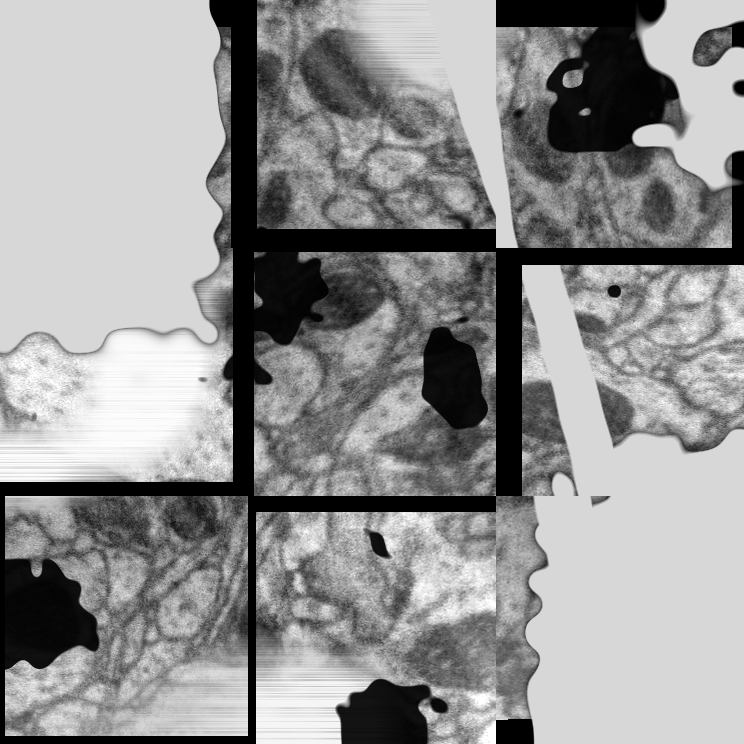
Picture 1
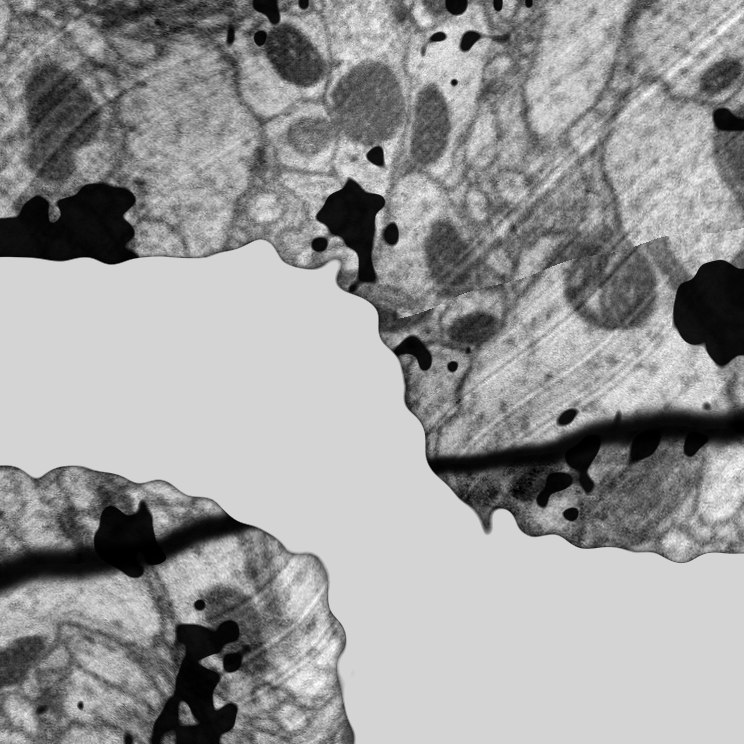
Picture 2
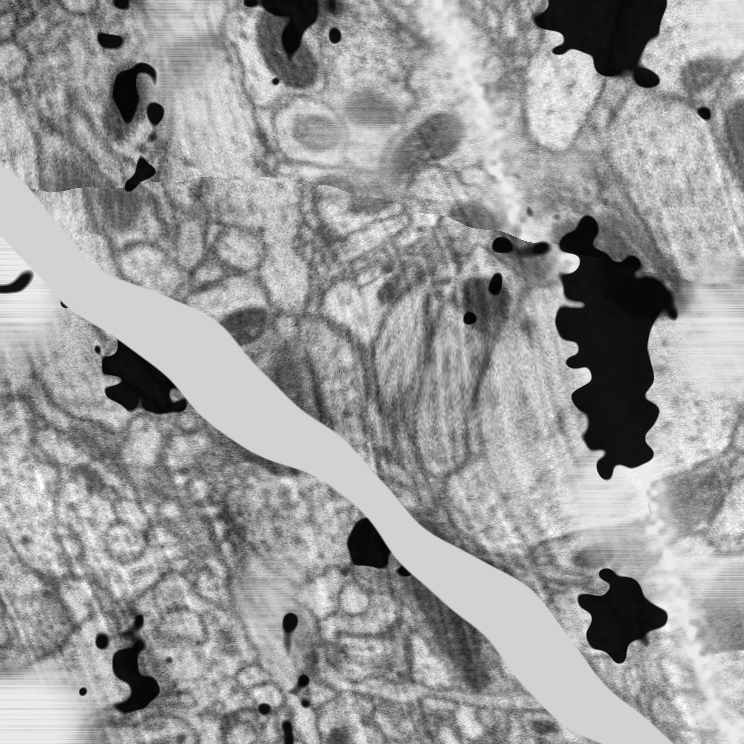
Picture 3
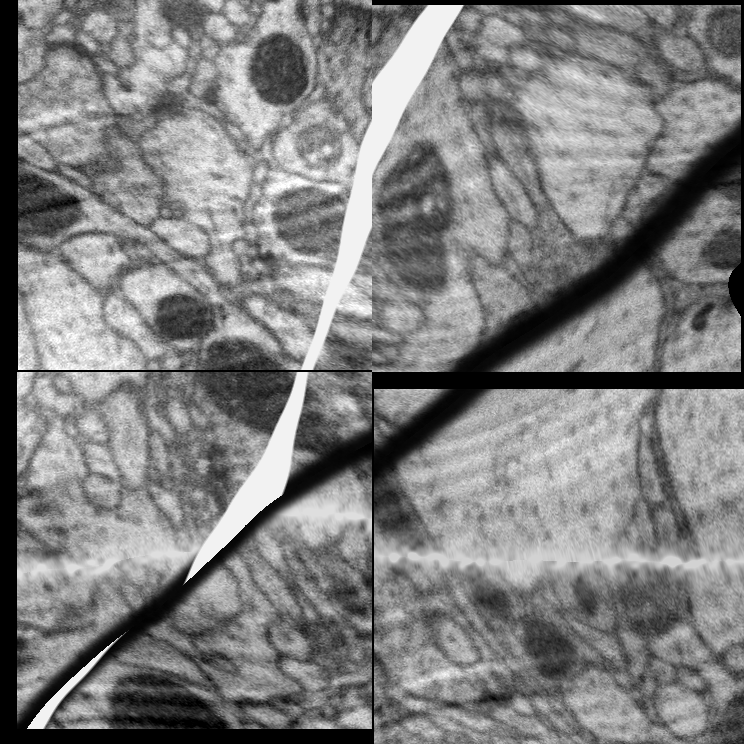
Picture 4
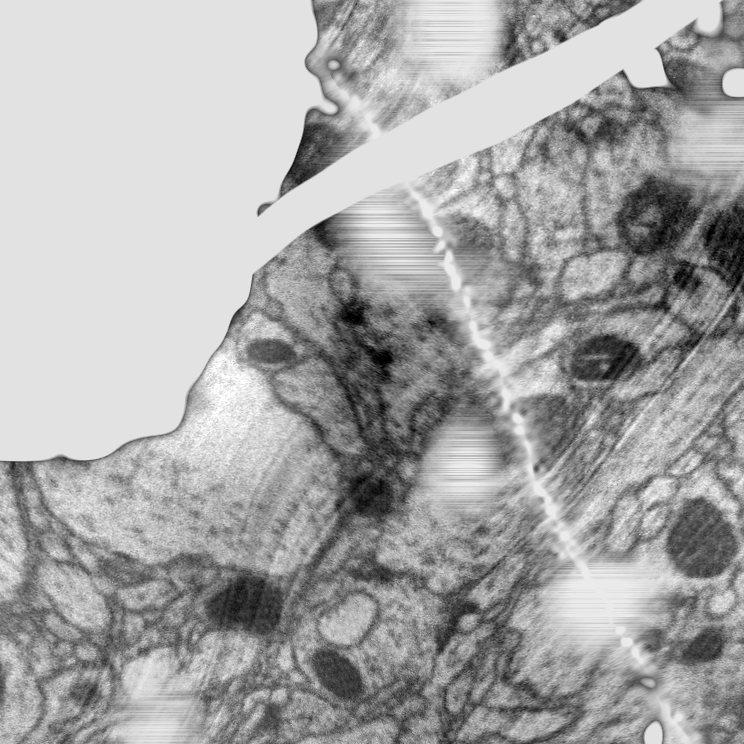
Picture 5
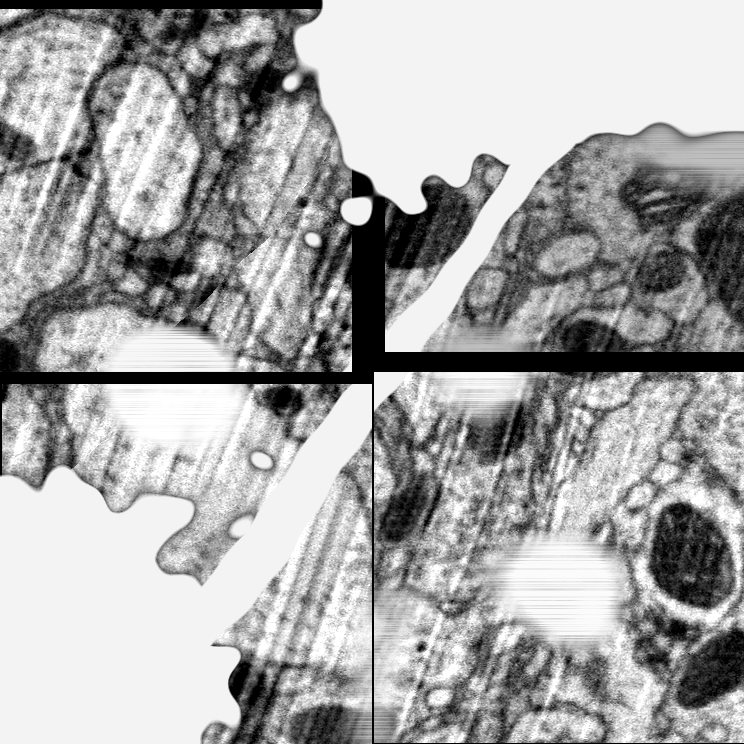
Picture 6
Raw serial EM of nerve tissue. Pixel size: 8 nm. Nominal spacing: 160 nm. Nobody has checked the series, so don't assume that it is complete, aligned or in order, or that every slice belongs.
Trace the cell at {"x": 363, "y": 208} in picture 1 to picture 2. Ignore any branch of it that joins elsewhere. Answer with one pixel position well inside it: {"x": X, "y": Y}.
{"x": 347, "y": 259}

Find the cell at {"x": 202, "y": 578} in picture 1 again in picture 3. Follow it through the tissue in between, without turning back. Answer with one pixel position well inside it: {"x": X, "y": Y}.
{"x": 577, "y": 616}

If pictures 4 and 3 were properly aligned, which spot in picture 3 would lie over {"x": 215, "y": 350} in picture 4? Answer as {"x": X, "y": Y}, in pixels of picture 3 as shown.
{"x": 270, "y": 359}

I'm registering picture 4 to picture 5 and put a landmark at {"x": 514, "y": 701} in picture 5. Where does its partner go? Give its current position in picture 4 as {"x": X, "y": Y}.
{"x": 239, "y": 641}

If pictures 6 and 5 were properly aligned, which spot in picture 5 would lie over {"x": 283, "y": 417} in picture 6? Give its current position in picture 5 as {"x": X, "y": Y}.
{"x": 274, "y": 381}

